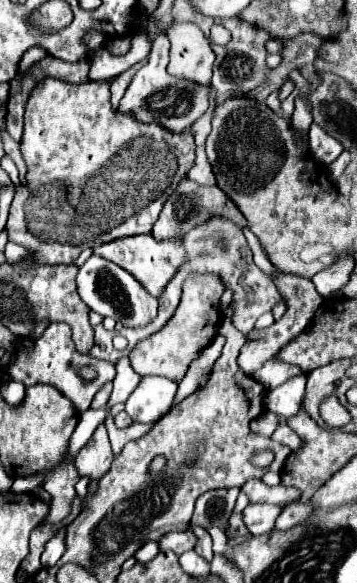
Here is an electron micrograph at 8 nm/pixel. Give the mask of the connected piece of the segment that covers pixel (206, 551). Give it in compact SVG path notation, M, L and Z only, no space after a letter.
M195 528L195 532L197 532L197 538L199 538L199 542L197 542L197 546L195 546L195 552L197 552L199 556L203 556L207 562L211 562L211 560L213 560L211 536L205 534L205 530L201 530L201 528Z

